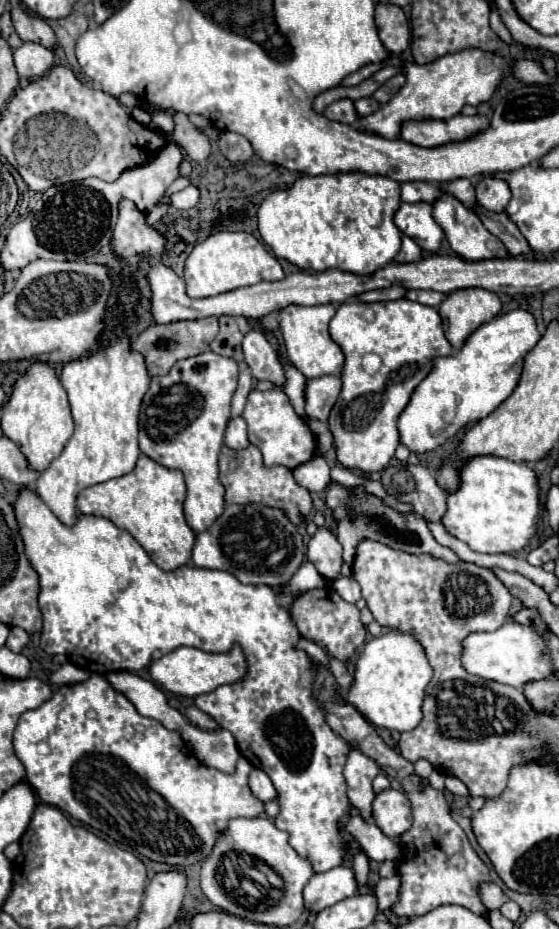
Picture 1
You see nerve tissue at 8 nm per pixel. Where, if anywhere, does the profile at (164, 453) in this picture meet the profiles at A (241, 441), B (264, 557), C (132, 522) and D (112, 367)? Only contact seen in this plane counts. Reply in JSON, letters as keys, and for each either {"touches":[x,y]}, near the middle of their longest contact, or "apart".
{"A":{"touches":[225,430]},"B":{"touches":[213,521]},"C":{"touches":[184,482]},"D":{"touches":[138,415]}}

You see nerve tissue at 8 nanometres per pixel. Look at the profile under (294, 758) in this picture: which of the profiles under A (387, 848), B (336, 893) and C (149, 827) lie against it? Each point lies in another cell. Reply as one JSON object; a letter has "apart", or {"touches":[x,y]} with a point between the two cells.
{"A":{"touches":[342,823]},"B":{"touches":[330,869]},"C":{"touches":[247,760]}}

